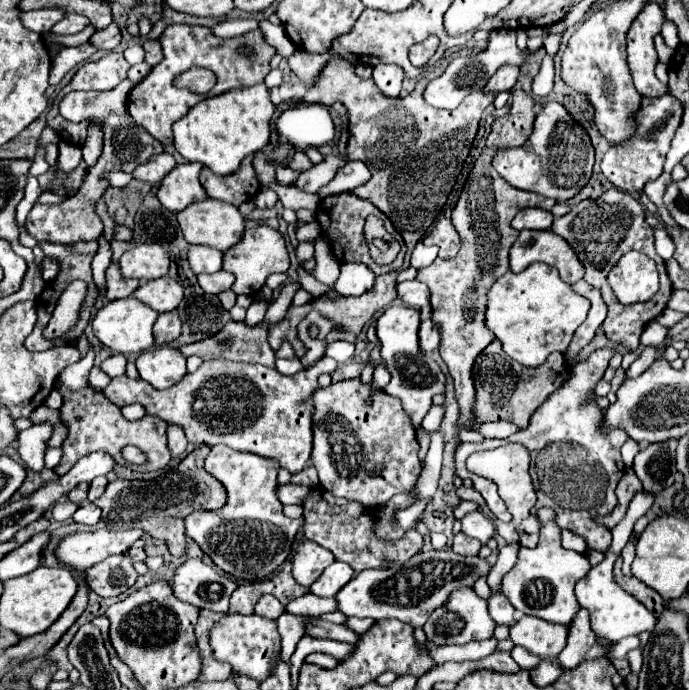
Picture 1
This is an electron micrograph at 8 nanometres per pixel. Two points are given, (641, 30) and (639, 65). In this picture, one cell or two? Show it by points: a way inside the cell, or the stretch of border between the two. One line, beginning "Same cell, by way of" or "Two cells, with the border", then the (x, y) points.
Same cell, by way of (640, 48)

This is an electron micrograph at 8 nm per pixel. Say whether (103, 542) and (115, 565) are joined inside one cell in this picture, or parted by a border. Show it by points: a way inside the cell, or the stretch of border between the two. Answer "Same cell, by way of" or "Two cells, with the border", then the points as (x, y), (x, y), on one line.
Two cells, with the border (83, 573), (86, 568), (91, 568), (94, 564), (107, 560), (108, 556), (127, 553)

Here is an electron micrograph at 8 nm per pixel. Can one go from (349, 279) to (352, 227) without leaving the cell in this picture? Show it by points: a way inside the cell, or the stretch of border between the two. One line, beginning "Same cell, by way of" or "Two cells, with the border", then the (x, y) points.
Two cells, with the border (341, 263), (345, 261), (364, 263), (368, 268), (372, 269), (372, 272), (377, 277)

